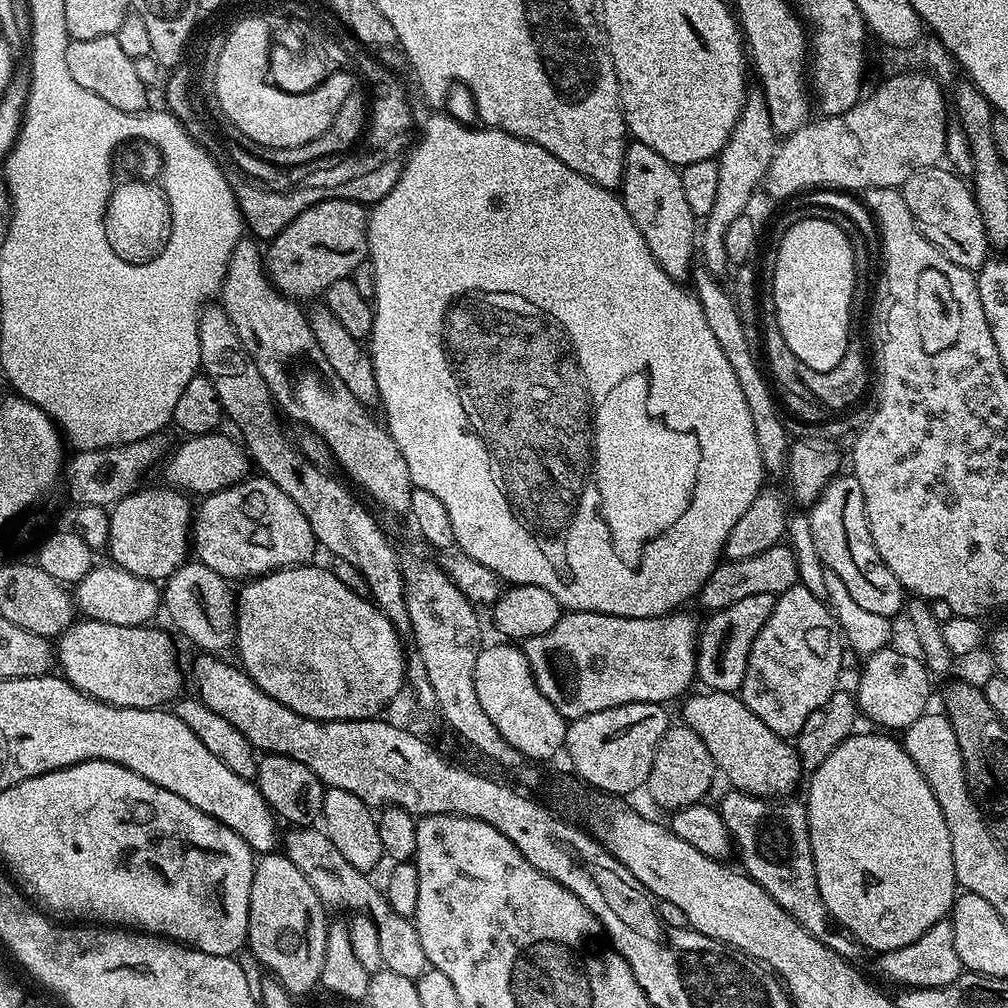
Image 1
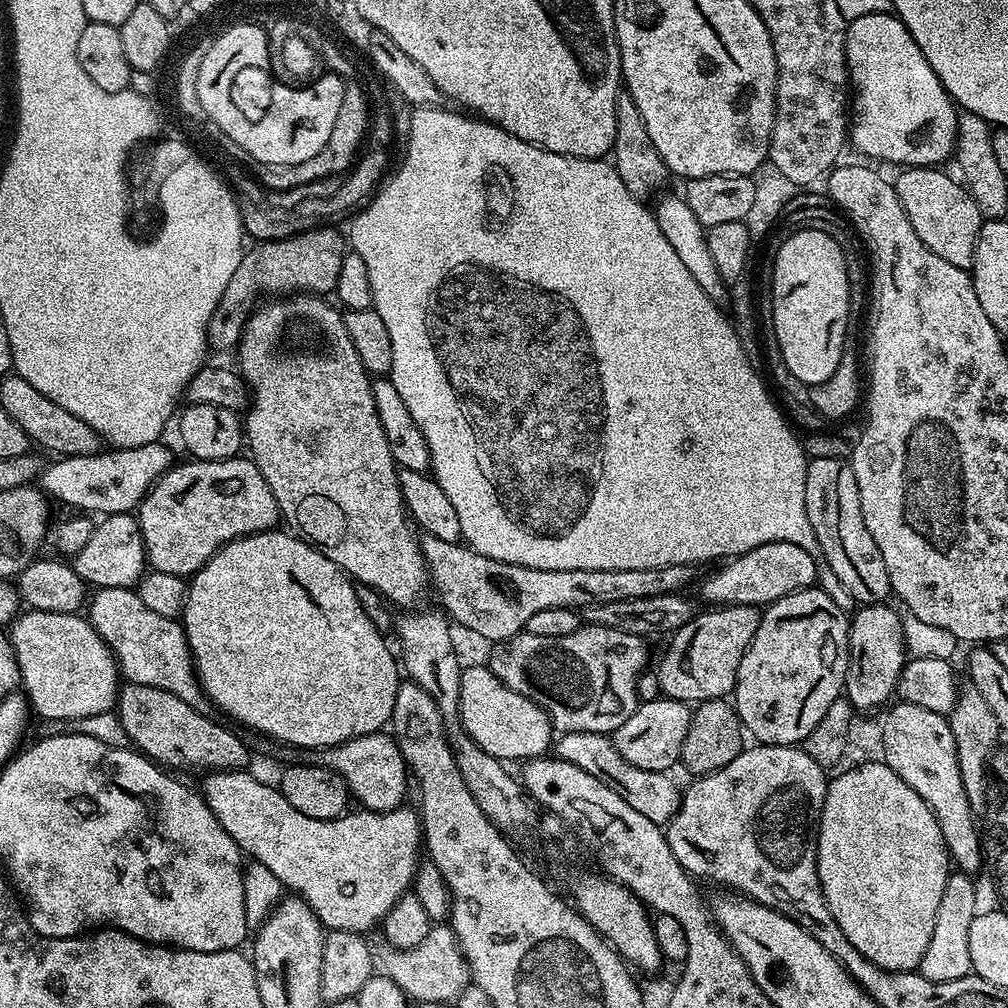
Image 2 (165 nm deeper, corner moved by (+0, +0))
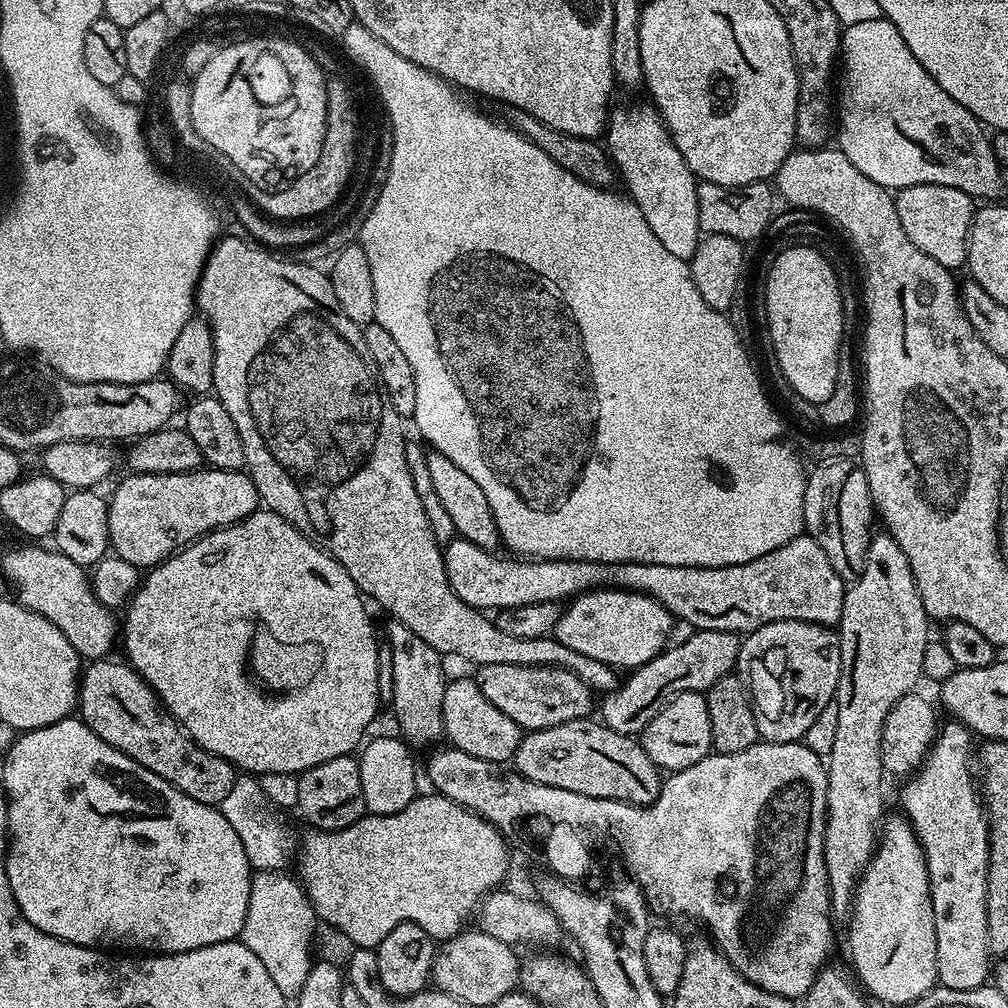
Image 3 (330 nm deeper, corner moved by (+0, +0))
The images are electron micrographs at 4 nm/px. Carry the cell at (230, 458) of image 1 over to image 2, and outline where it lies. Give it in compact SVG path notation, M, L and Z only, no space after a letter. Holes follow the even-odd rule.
M164 442L137 448L101 450L93 456L62 456L53 461L53 464L43 465L38 477L40 491L53 501L69 504L72 510L84 514L100 512L101 517L135 513L144 495L174 464L172 452Z

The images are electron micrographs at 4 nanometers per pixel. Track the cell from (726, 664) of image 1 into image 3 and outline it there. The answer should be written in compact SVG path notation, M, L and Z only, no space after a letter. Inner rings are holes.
M696 630L691 634L693 636L686 637L681 644L673 643L659 656L635 669L629 675L632 676L629 680L627 677L616 691L607 693L601 699L604 701L601 704L599 701L598 704L598 716L602 723L618 734L636 736L643 733L644 727L660 713L669 700L683 692L707 693L714 682L735 669L741 642L737 633Z

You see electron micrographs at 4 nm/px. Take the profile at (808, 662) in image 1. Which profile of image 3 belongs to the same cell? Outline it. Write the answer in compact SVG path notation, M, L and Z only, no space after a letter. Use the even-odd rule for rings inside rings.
M801 620L770 622L741 639L735 671L748 689L760 740L770 744L795 744L803 741L822 708L836 695L840 681L840 638L831 627Z

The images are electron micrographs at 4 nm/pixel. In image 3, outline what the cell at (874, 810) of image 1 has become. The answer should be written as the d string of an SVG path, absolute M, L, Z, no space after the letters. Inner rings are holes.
M903 815L891 816L883 821L876 852L852 897L848 952L865 993L885 1006L907 1006L938 984L934 906L928 863L916 831Z

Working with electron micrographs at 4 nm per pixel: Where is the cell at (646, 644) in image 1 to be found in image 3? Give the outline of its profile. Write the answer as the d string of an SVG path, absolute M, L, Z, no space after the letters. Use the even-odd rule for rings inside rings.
M481 664L475 669L477 687L506 718L528 732L537 732L562 722L582 720L594 712L594 693L570 670L553 664Z

